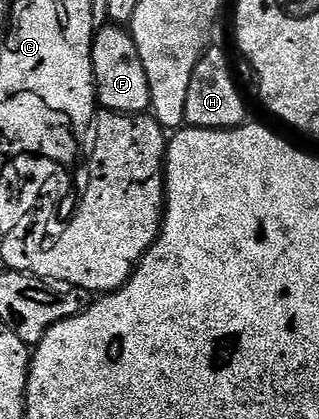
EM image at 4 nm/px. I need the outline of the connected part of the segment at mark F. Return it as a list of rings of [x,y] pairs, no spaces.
[[[106,23],[105,28],[97,27],[92,38],[92,73],[96,79],[96,99],[101,109],[109,112],[125,114],[144,114],[152,107],[150,102],[150,82],[146,78],[146,70],[142,66],[142,58],[138,58],[138,46],[134,46],[134,38],[127,27]]]

